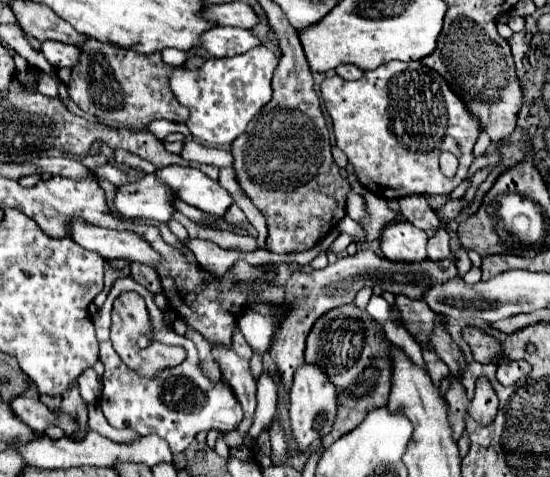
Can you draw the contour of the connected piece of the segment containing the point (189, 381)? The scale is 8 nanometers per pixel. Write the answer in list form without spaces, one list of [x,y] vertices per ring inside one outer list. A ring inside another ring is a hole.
[[[131,277],[117,279],[113,289],[107,295],[105,305],[93,319],[93,323],[95,323],[97,341],[101,347],[99,359],[105,365],[105,373],[101,377],[105,389],[99,399],[99,405],[111,427],[115,427],[115,429],[129,427],[129,429],[137,431],[139,435],[155,433],[169,443],[169,447],[175,455],[183,453],[191,445],[195,435],[201,431],[219,429],[219,431],[227,433],[227,431],[233,431],[239,427],[239,423],[243,421],[243,409],[241,409],[239,401],[235,399],[233,391],[223,383],[219,383],[219,385],[211,383],[211,379],[207,379],[201,373],[199,357],[197,357],[197,349],[195,349],[193,341],[183,335],[177,335],[173,329],[163,325],[163,311],[159,311],[157,305],[153,303],[153,293],[149,289],[143,289],[143,285],[131,281]],[[123,291],[135,291],[145,299],[145,305],[147,305],[147,311],[151,317],[151,325],[153,325],[153,329],[157,329],[157,341],[163,341],[165,345],[179,345],[185,349],[187,357],[181,365],[163,371],[155,379],[143,379],[119,359],[119,355],[115,353],[115,349],[109,341],[109,327],[111,327],[111,301],[115,301]]]

